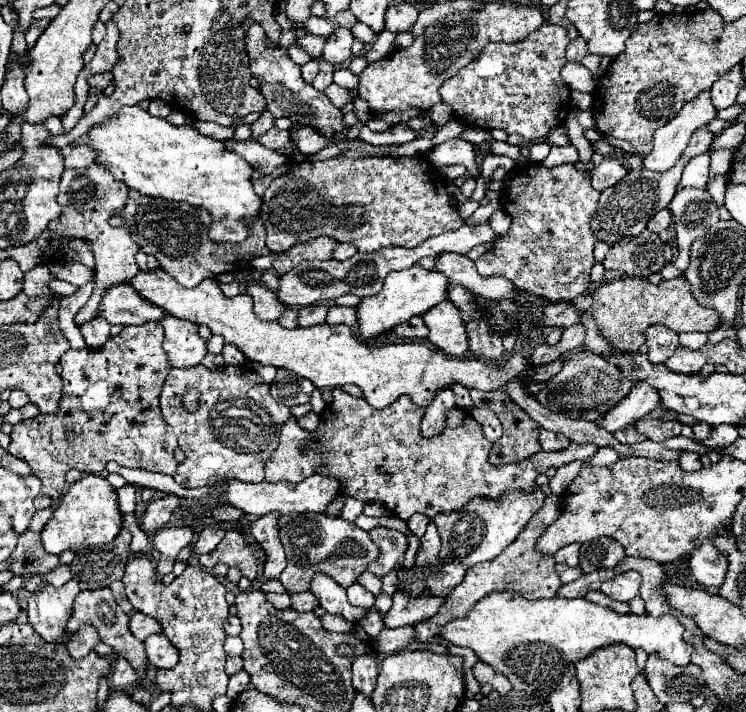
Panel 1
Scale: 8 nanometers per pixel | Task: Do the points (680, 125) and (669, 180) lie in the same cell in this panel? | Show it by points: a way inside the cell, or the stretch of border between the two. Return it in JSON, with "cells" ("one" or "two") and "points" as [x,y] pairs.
{"cells":"two","points":[[643,168],[655,172],[664,172],[672,168],[681,157],[692,135],[699,128],[707,127]]}

